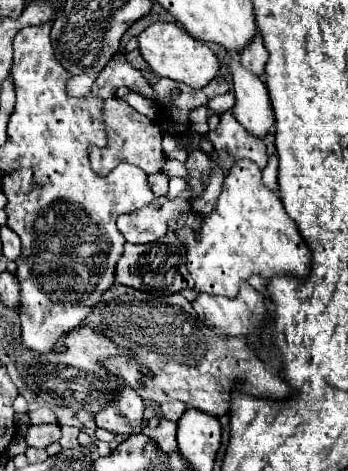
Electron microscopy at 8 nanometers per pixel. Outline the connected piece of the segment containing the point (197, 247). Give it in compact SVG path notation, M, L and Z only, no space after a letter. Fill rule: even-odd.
M247 159L237 161L227 175L215 211L203 219L199 241L187 227L179 229L177 235L187 241L187 269L195 281L195 289L207 295L235 299L241 283L251 275L265 279L295 275L305 279L311 271L311 251L299 235L295 221L285 213L277 193L263 185L259 167Z

